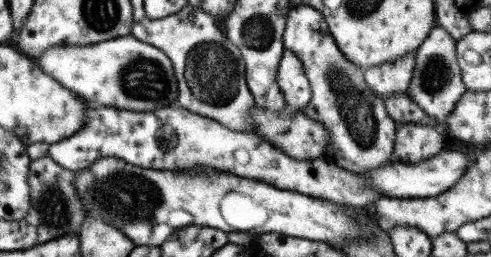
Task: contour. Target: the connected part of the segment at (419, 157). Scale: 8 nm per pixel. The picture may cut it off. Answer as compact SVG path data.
M413 122L396 124L394 157L403 163L417 164L445 150L447 134L441 133L435 125Z

